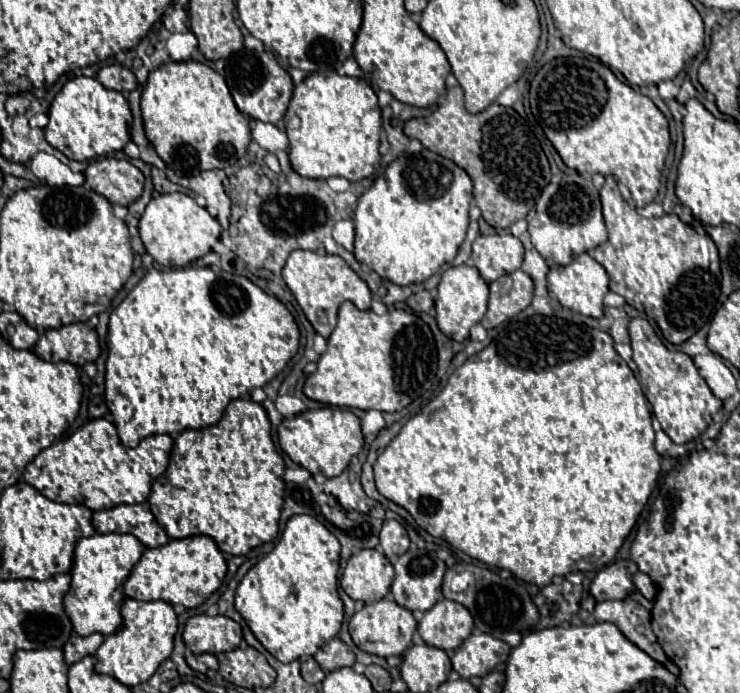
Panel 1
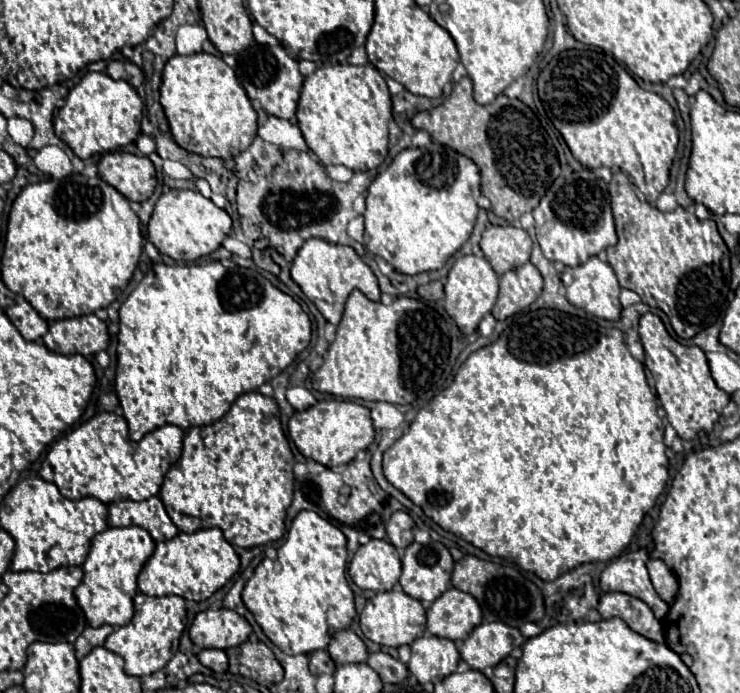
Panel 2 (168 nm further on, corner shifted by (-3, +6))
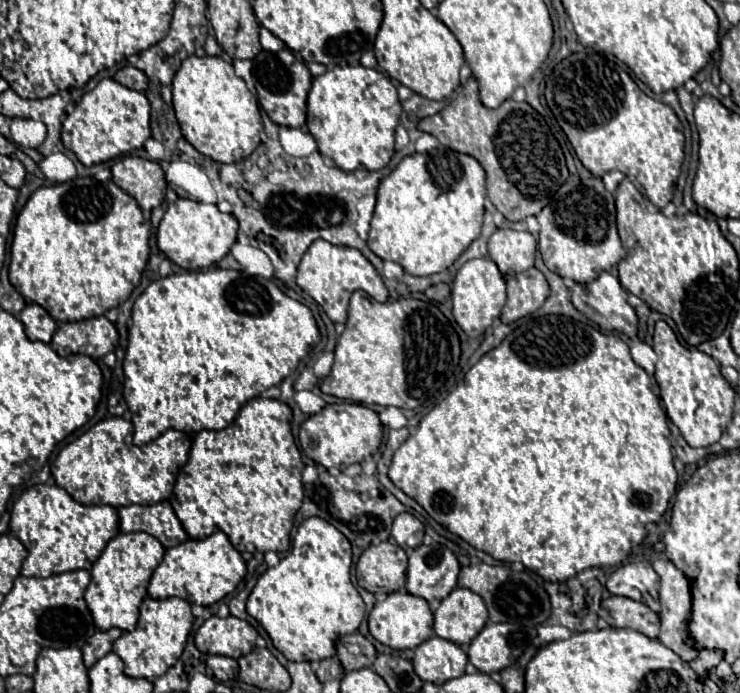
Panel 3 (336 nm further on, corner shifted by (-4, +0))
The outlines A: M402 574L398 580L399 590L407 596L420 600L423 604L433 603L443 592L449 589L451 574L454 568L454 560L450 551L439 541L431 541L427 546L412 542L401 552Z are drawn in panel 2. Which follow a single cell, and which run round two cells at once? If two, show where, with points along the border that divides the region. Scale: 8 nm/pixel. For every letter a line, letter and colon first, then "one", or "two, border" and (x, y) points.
A: one

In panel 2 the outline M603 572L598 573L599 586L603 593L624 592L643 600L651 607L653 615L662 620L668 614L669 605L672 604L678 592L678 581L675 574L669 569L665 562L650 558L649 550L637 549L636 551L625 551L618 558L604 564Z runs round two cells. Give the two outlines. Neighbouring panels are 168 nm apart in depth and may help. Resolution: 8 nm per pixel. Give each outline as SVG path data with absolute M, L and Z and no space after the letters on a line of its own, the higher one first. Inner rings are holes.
M649 550L625 551L618 558L604 564L603 572L598 573L599 586L603 593L624 592L643 600L651 607L653 615L662 620L668 614L669 604L659 598L653 588L647 570Z
M650 558L647 562L647 570L659 598L669 605L672 604L678 592L678 581L675 574L665 565L665 562L654 558Z

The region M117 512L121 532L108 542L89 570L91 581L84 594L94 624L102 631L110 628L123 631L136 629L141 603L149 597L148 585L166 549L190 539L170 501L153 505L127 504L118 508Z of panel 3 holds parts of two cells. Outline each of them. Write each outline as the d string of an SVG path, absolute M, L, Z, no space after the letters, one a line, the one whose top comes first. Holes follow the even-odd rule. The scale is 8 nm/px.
M170 501L153 505L127 504L117 512L122 532L146 532L157 538L165 549L190 539Z
M119 532L112 538L98 560L89 570L91 581L84 599L92 613L94 624L102 631L120 628L123 631L136 629L139 609L143 599L149 597L148 585L166 549L157 538L146 532Z

